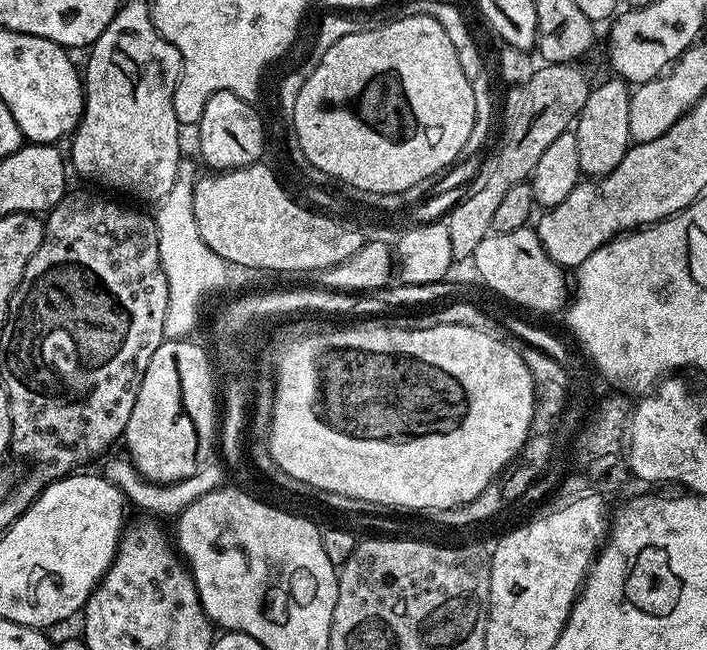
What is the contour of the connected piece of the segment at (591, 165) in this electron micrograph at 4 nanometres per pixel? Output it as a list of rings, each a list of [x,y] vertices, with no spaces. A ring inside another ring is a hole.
[[[619,78],[604,80],[593,87],[586,98],[586,106],[576,116],[574,131],[578,142],[578,162],[585,177],[610,174],[627,154],[632,140],[632,92]]]

